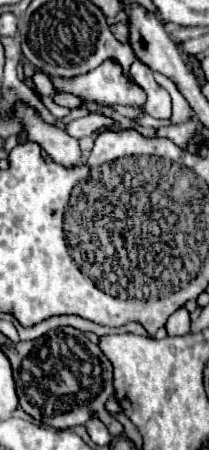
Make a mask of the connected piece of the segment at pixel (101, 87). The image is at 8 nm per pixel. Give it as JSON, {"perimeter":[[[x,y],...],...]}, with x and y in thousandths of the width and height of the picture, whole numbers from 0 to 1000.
{"perimeter":[[[512,131],[464,153],[368,171],[244,171],[244,184],[282,207],[349,207],[397,224],[502,238],[684,238],[703,224],[694,202],[589,162],[589,149],[550,131]]]}

